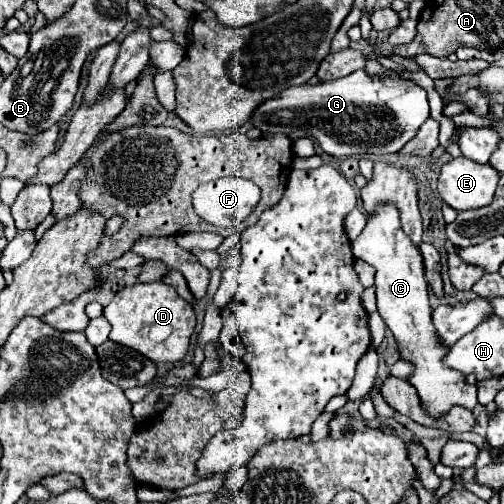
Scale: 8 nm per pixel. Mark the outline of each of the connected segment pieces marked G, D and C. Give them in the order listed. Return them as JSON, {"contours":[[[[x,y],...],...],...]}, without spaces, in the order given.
{"contours":[[[[365,69],[337,81],[317,85],[293,85],[283,95],[263,101],[249,123],[261,133],[293,133],[303,129],[315,137],[321,149],[333,157],[381,157],[399,151],[429,117],[429,101],[423,87],[407,81],[379,81]]],[[[135,283],[121,287],[113,301],[103,309],[103,315],[111,323],[109,339],[127,345],[155,363],[177,363],[187,355],[189,341],[195,329],[193,305],[177,295],[177,291],[163,283]]],[[[381,203],[373,213],[367,215],[367,225],[361,235],[353,241],[353,255],[377,269],[375,287],[377,287],[377,311],[393,331],[401,359],[415,365],[413,375],[407,379],[419,393],[423,405],[431,417],[441,417],[453,405],[473,409],[477,405],[477,385],[467,385],[465,377],[455,369],[449,369],[441,363],[447,349],[439,343],[435,327],[431,323],[431,305],[427,297],[427,279],[423,257],[419,247],[405,235],[401,229],[399,209],[391,203]]]]}

